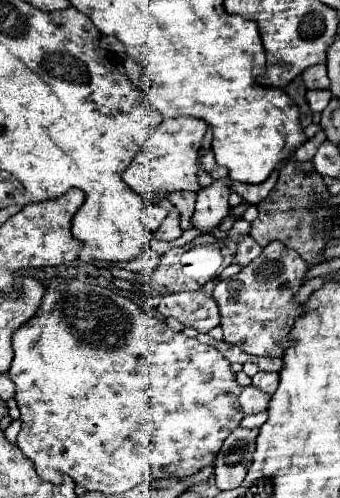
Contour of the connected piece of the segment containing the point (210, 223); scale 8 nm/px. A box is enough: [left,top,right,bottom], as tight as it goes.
[193,179,231,233]

